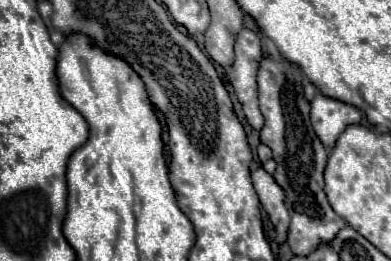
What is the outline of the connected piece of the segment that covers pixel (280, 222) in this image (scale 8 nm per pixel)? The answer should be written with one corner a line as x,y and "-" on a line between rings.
261,163
251,173
251,177
253,177
255,191
261,199
261,205
269,213
271,223
277,229
277,243
281,243
281,241
285,241
287,227
289,227
289,211
287,211
287,205
285,205
285,189
281,189
281,185
277,185
277,181
273,181
273,175
267,173

